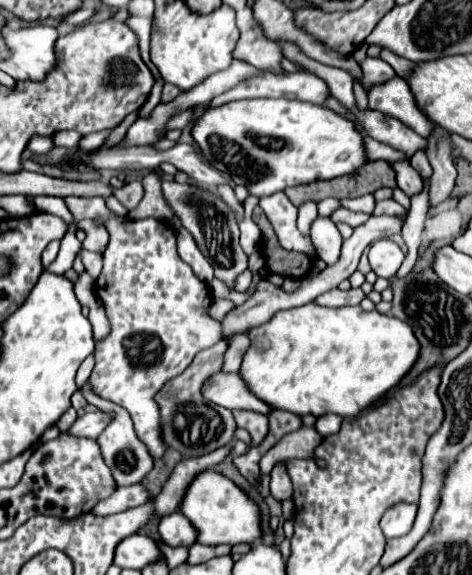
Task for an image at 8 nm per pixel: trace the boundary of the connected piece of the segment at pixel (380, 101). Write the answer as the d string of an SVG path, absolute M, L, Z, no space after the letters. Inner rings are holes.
M393 77L391 81L387 81L387 85L379 85L371 89L369 107L381 111L387 117L399 119L403 125L407 125L425 139L433 135L433 125L415 107L415 99L411 97L409 85L401 77Z

